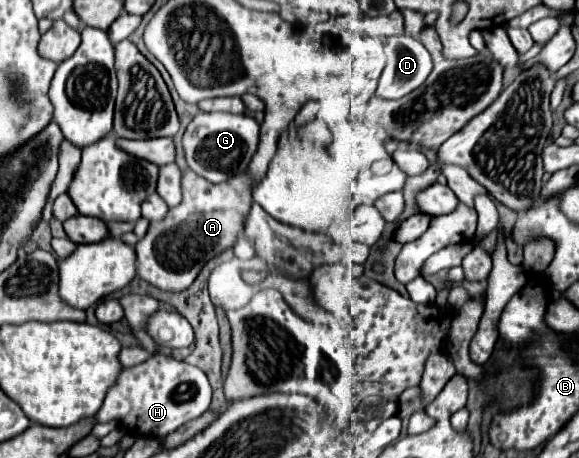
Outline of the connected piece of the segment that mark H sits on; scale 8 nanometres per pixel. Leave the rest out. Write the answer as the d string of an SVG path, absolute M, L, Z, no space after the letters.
M157 354L143 364L121 370L117 384L107 392L103 406L97 412L97 422L119 420L133 436L165 438L185 422L199 418L211 404L211 384L203 370L171 356Z

